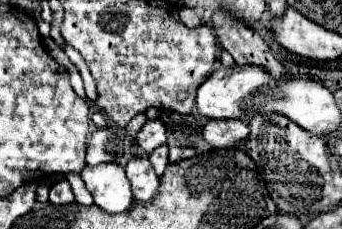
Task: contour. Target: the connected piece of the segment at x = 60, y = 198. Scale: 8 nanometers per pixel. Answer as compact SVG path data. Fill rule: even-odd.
M58 181L52 185L52 189L50 189L50 203L52 205L66 205L72 201L74 201L74 195L72 195L68 181Z

